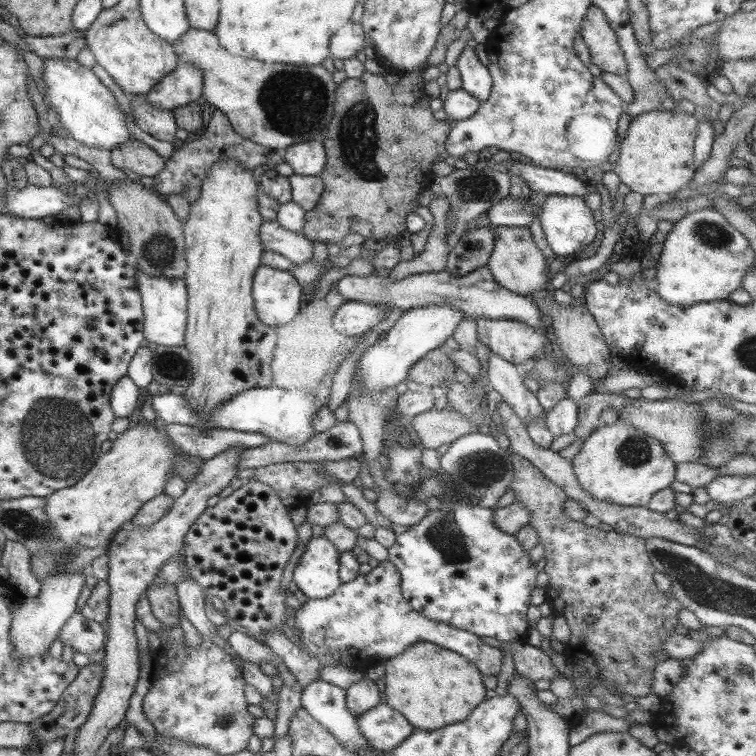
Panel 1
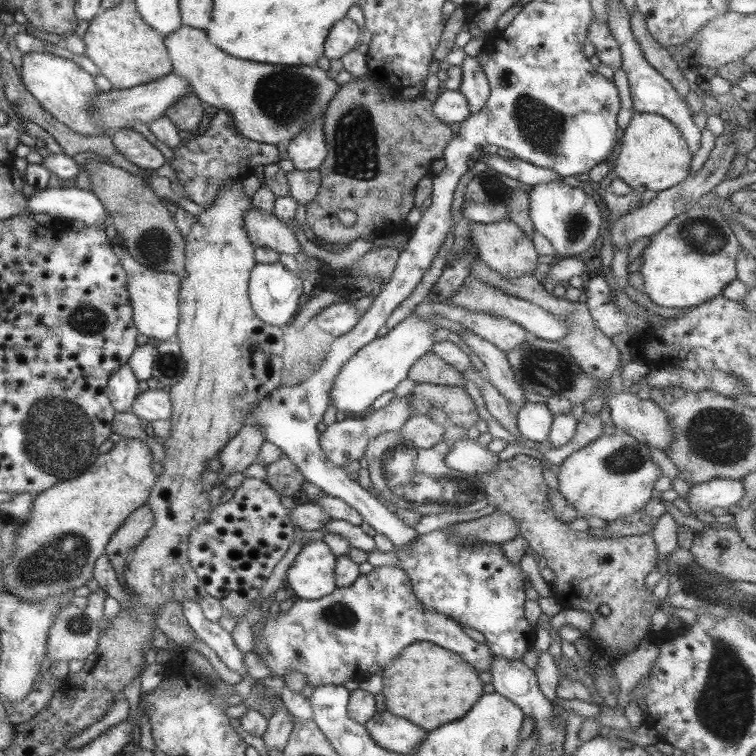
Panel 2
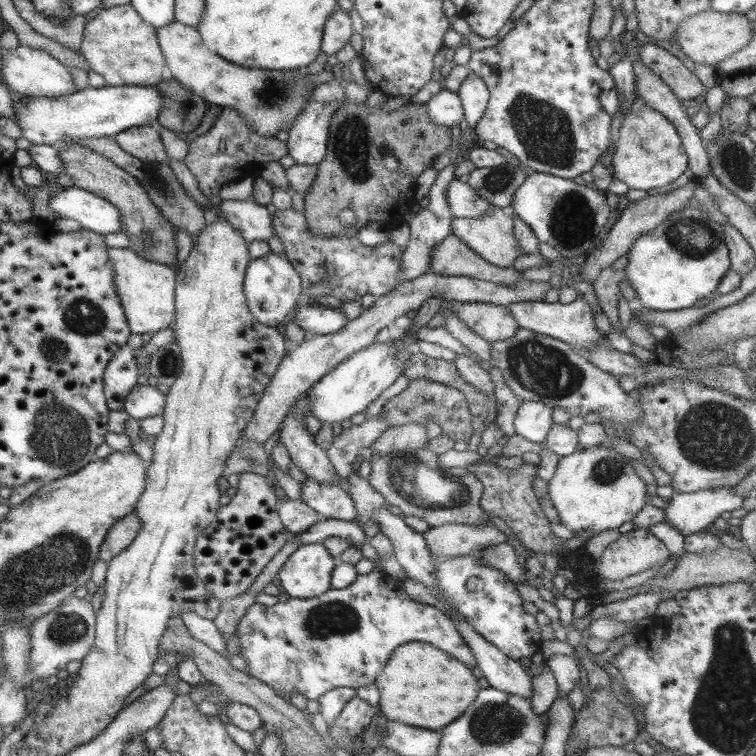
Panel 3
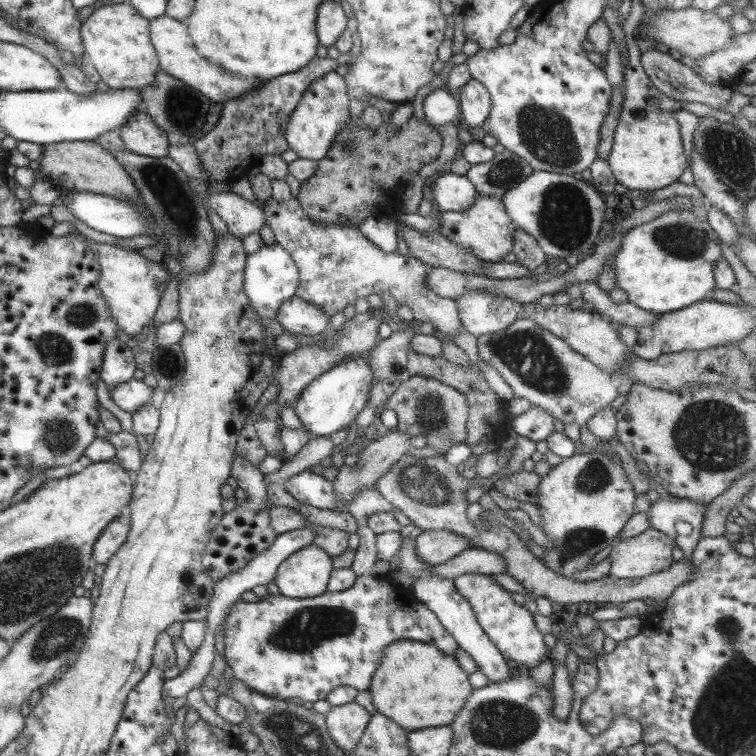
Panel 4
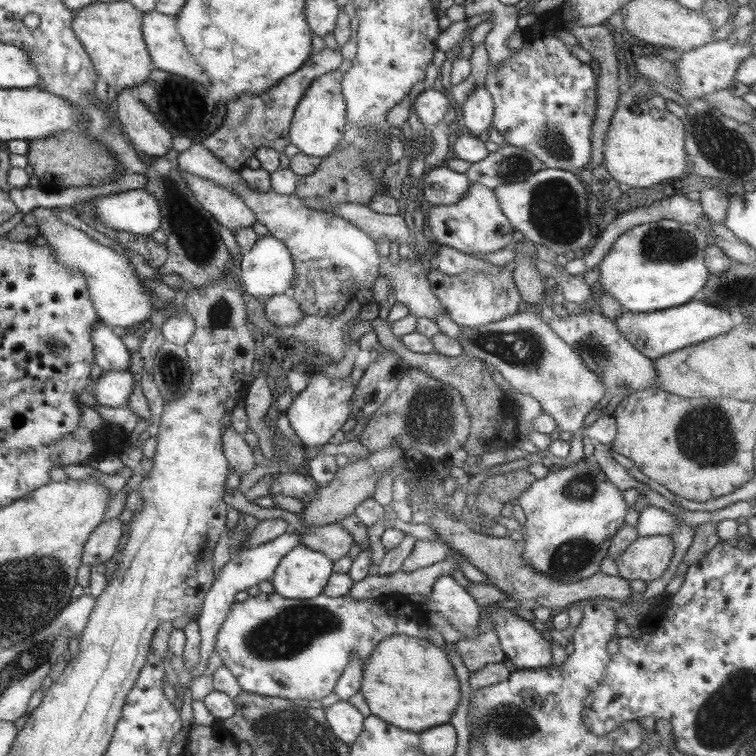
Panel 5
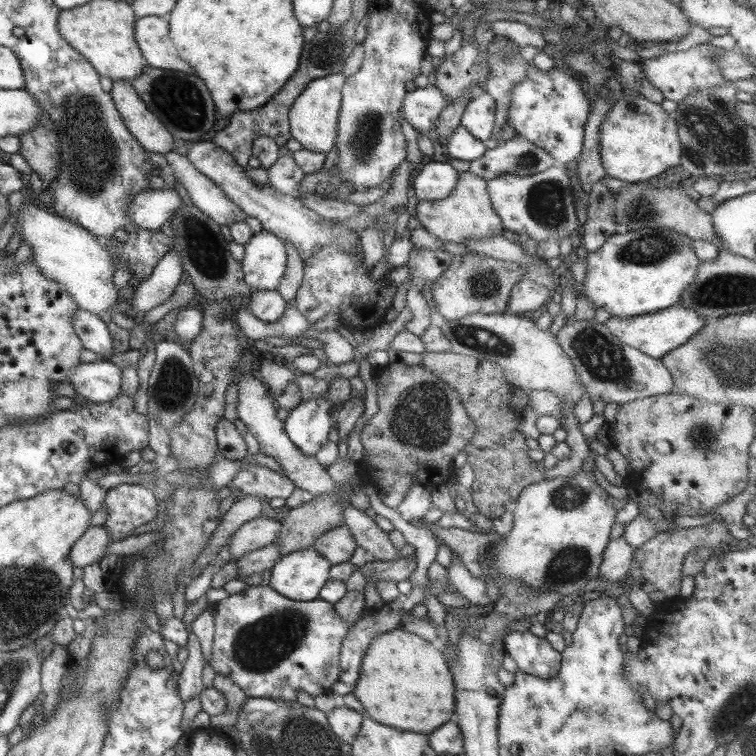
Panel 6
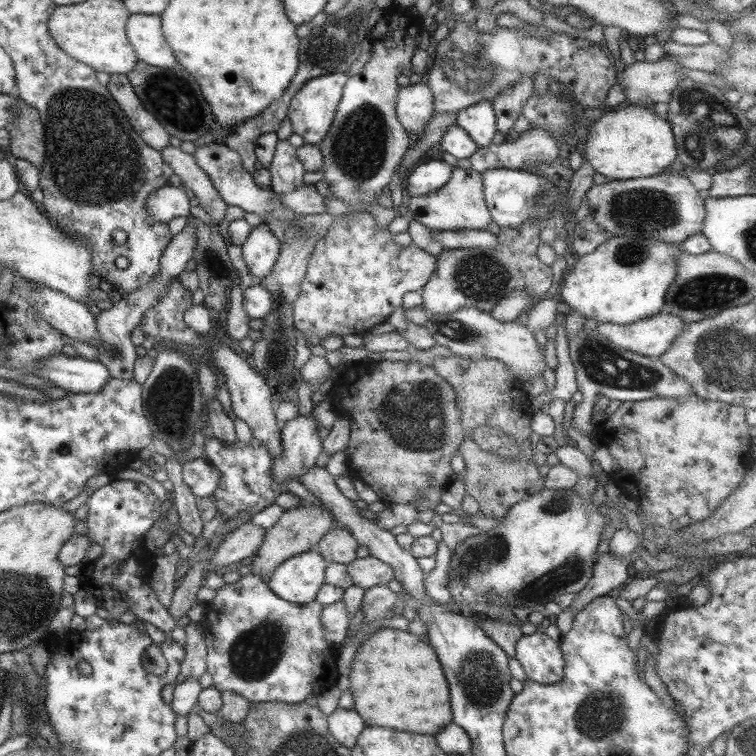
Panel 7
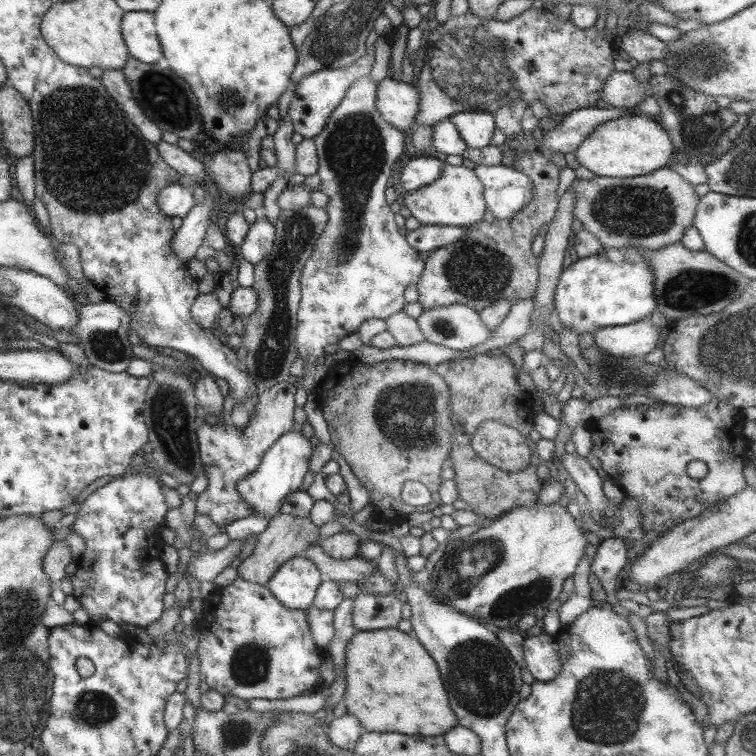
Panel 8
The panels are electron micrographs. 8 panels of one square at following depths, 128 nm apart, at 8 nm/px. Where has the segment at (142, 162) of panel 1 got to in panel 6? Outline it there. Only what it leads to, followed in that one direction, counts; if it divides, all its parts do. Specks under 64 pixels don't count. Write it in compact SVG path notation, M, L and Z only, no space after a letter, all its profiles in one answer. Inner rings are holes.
M112 82L110 97L115 108L127 130L145 151L164 155L172 150L173 137L158 118L147 110L145 103L133 91L130 82Z

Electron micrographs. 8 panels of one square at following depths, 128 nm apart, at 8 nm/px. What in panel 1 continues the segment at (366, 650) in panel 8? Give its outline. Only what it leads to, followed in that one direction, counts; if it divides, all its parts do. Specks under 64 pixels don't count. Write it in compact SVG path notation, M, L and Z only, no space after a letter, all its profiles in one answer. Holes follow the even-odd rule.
M430 642L412 644L405 652L388 658L383 668L385 703L398 714L403 715L414 729L430 731L449 723L461 722L485 698L486 689L481 683L482 674L473 666L473 663L457 656L457 653L451 650L445 650Z

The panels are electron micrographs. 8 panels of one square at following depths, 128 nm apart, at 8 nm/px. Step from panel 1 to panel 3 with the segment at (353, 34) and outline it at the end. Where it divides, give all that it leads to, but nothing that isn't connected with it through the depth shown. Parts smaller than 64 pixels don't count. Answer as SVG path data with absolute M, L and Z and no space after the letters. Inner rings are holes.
M338 7L333 8L333 12L327 16L325 24L323 24L321 52L326 55L335 54L336 50L349 42L349 37L352 34L352 24L348 14L342 12Z

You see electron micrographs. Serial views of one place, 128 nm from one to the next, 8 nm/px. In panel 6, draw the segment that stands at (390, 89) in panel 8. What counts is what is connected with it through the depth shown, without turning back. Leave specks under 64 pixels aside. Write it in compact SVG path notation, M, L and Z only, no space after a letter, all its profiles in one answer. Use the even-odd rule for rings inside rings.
M435 86L415 88L405 94L400 116L411 124L417 133L429 135L445 104L446 100Z

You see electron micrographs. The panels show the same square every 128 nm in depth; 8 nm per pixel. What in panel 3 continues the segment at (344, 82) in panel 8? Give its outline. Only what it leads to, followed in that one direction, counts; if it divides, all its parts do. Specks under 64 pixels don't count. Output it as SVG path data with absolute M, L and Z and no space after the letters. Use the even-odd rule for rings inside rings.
M329 80L323 84L317 84L307 98L305 105L295 115L286 140L287 154L293 158L294 162L300 165L316 165L321 162L327 150L327 137L331 117L338 108L341 108L345 101L344 88L341 88L337 80Z

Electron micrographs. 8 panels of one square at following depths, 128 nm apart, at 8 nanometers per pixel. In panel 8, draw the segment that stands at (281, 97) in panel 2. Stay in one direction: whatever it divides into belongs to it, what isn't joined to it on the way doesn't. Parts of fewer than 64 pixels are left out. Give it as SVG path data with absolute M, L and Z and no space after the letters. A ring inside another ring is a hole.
M125 12L121 18L121 36L128 54L143 63L154 63L162 57L151 12Z

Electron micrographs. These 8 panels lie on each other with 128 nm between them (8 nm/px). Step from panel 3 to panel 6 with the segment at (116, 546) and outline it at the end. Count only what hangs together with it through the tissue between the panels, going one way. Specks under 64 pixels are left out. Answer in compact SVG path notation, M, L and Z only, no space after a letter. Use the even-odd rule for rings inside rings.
M102 525L86 528L68 550L70 564L83 569L84 566L99 562L104 556L103 551L108 542L108 534Z

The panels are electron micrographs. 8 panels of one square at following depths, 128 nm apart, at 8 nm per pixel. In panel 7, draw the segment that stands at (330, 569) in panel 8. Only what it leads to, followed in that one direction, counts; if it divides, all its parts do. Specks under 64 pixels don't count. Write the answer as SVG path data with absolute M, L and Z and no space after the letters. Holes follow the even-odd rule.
M356 558L353 562L345 564L347 575L352 578L352 585L362 589L371 588L376 584L387 584L393 577L391 567L383 562L372 558Z

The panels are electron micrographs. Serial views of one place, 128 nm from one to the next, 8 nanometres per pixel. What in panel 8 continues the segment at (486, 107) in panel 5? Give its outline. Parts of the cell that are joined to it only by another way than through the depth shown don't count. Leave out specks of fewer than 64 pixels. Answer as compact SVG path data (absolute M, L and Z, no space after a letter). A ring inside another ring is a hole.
M461 111L451 115L449 119L467 149L479 150L487 146L493 129L496 128L492 113L487 112Z

